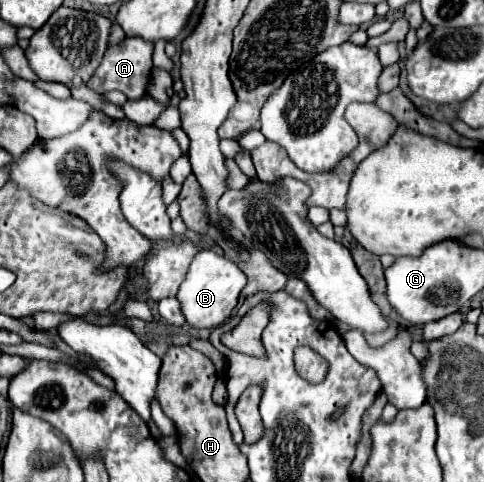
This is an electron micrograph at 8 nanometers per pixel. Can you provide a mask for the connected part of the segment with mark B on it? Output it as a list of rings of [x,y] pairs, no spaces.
[[[202,250],[194,256],[190,270],[186,274],[186,280],[180,284],[176,298],[180,300],[182,314],[190,326],[216,328],[230,318],[244,286],[246,286],[246,274],[238,268],[236,262],[212,250]]]

